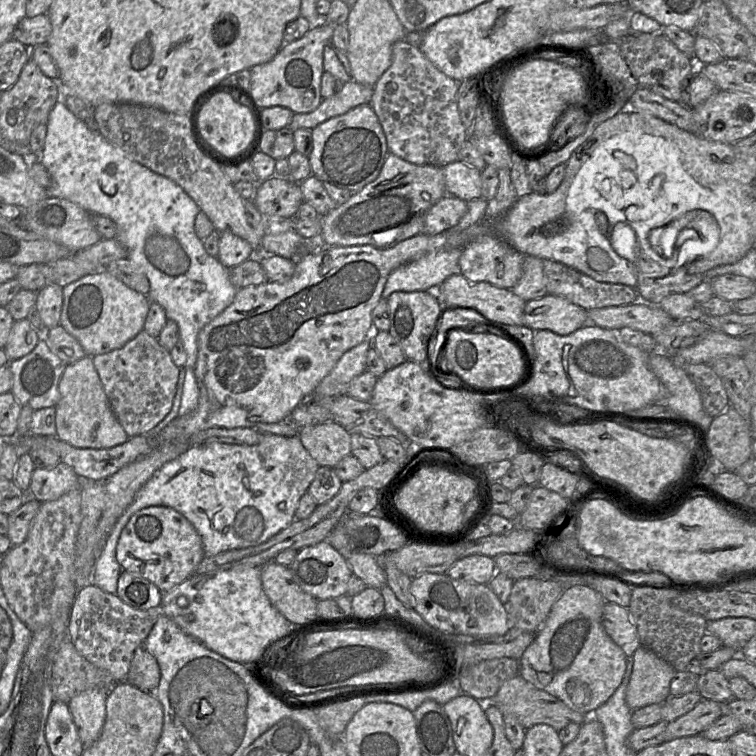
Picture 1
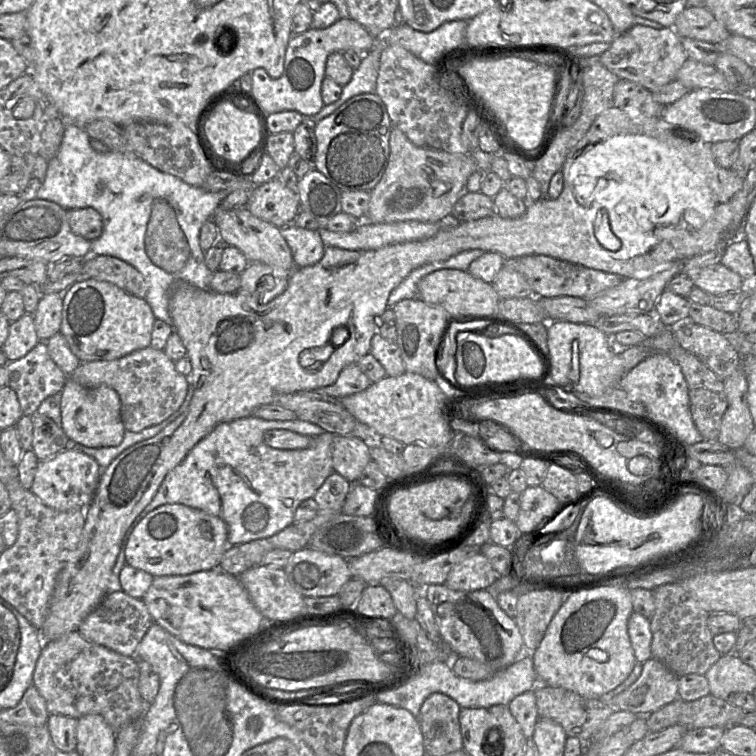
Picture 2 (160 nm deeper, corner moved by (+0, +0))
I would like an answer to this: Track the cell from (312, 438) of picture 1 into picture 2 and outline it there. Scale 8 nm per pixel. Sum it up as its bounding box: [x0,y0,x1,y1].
[331,435,372,482]

